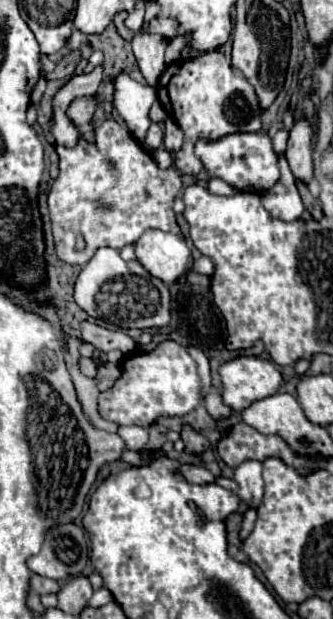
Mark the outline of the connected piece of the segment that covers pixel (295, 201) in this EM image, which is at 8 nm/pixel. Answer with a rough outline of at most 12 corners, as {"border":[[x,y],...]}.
{"border":[[280,157],[278,183],[262,193],[274,219],[296,221],[304,211],[296,179]]}

